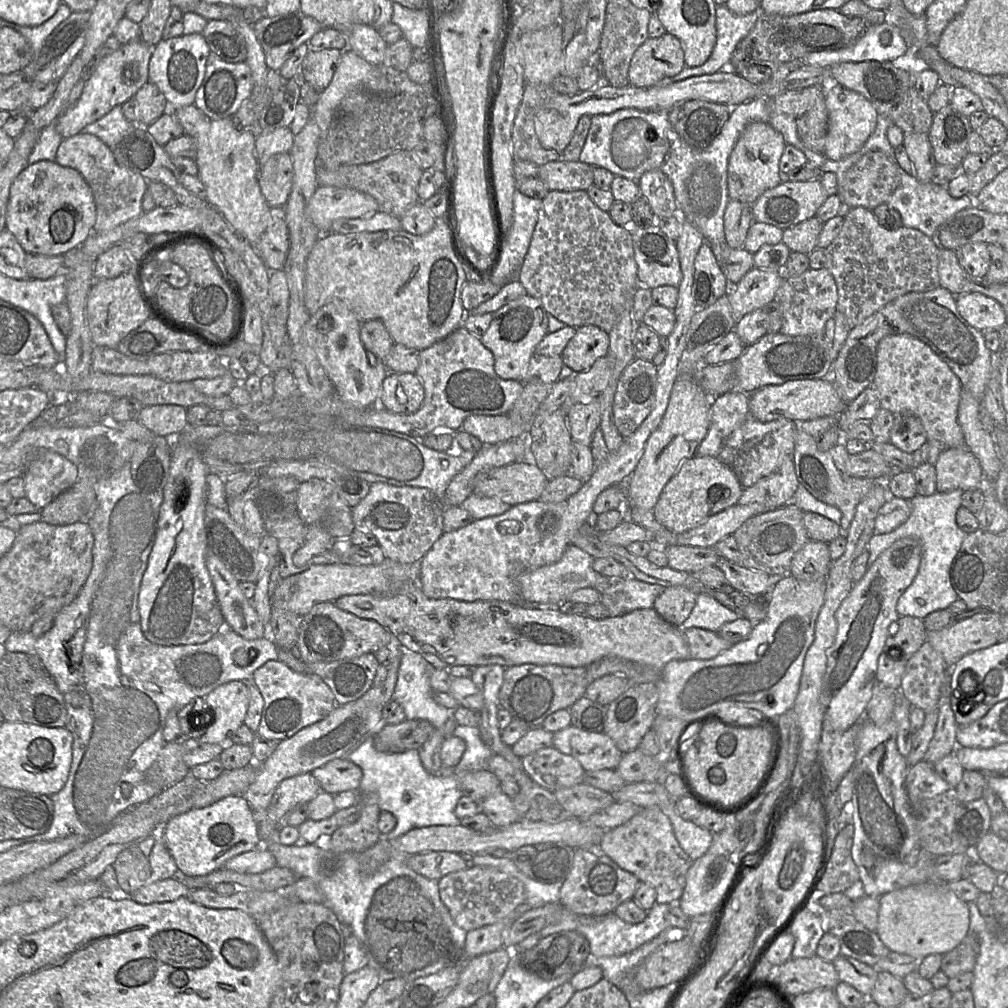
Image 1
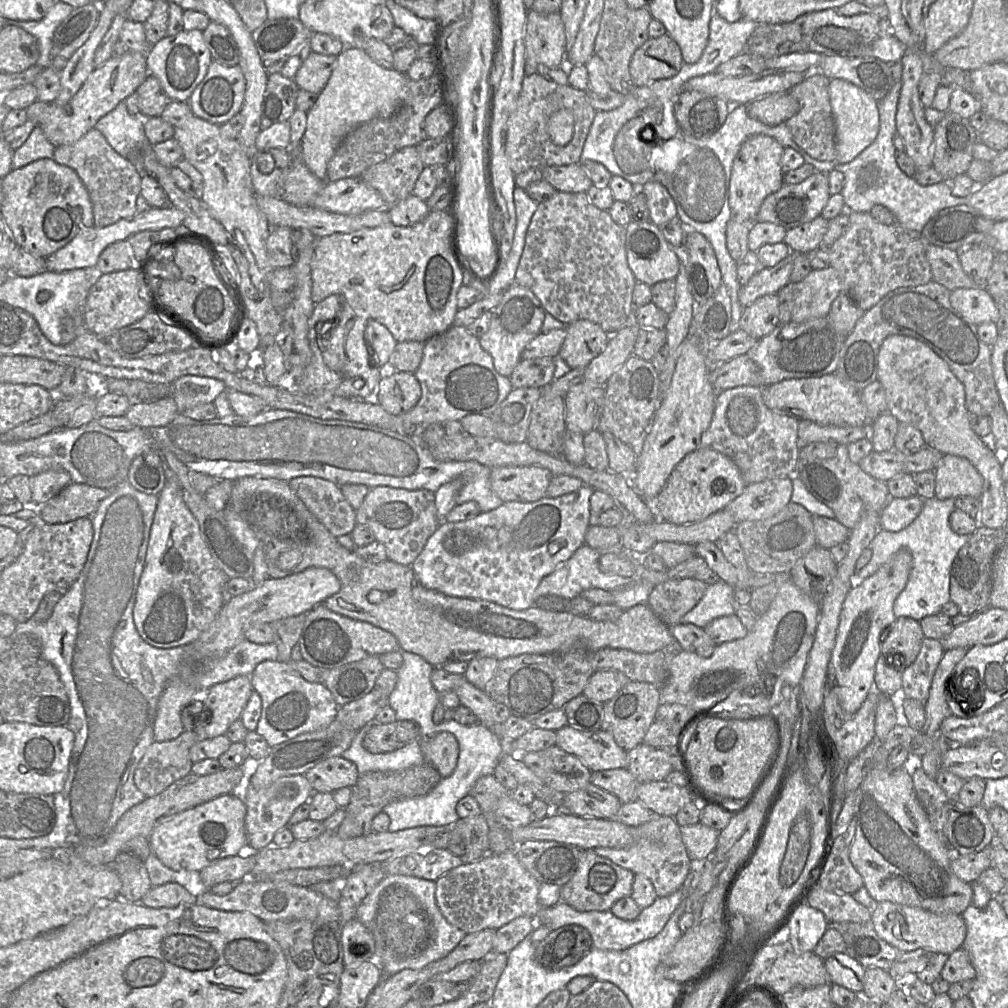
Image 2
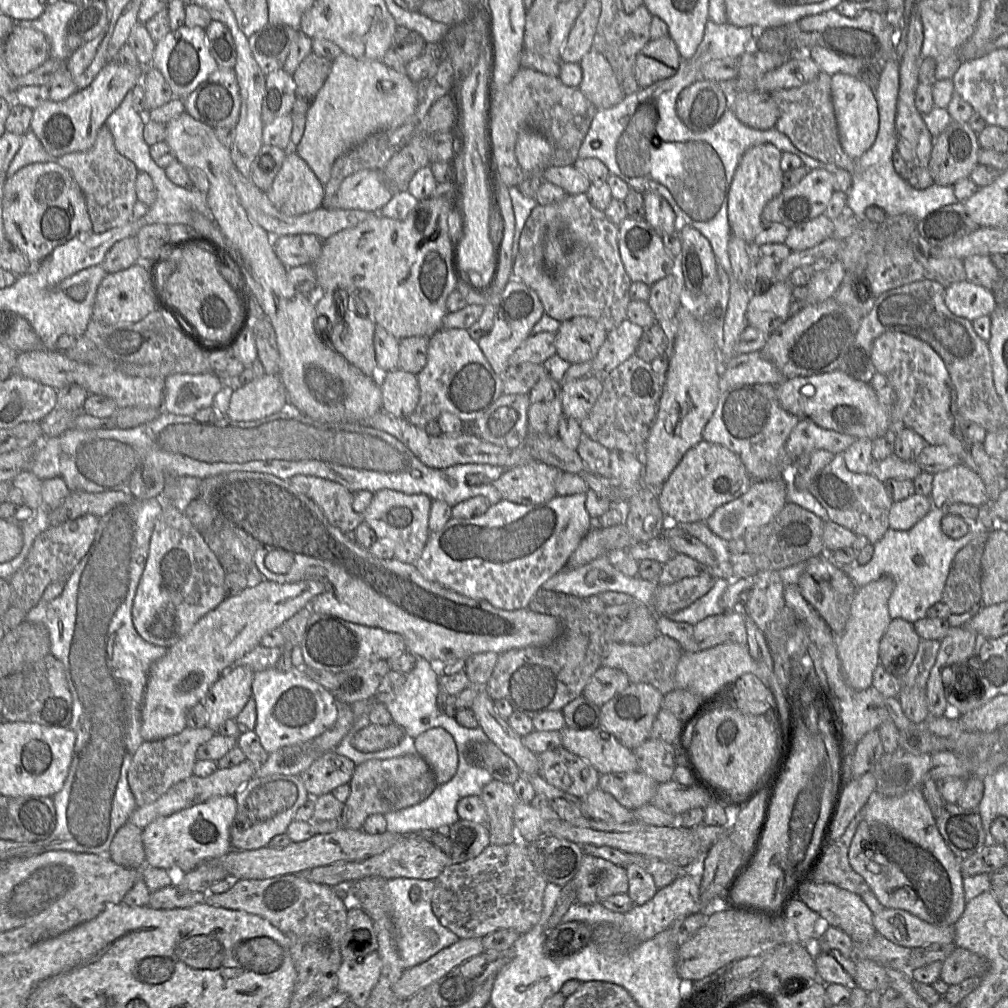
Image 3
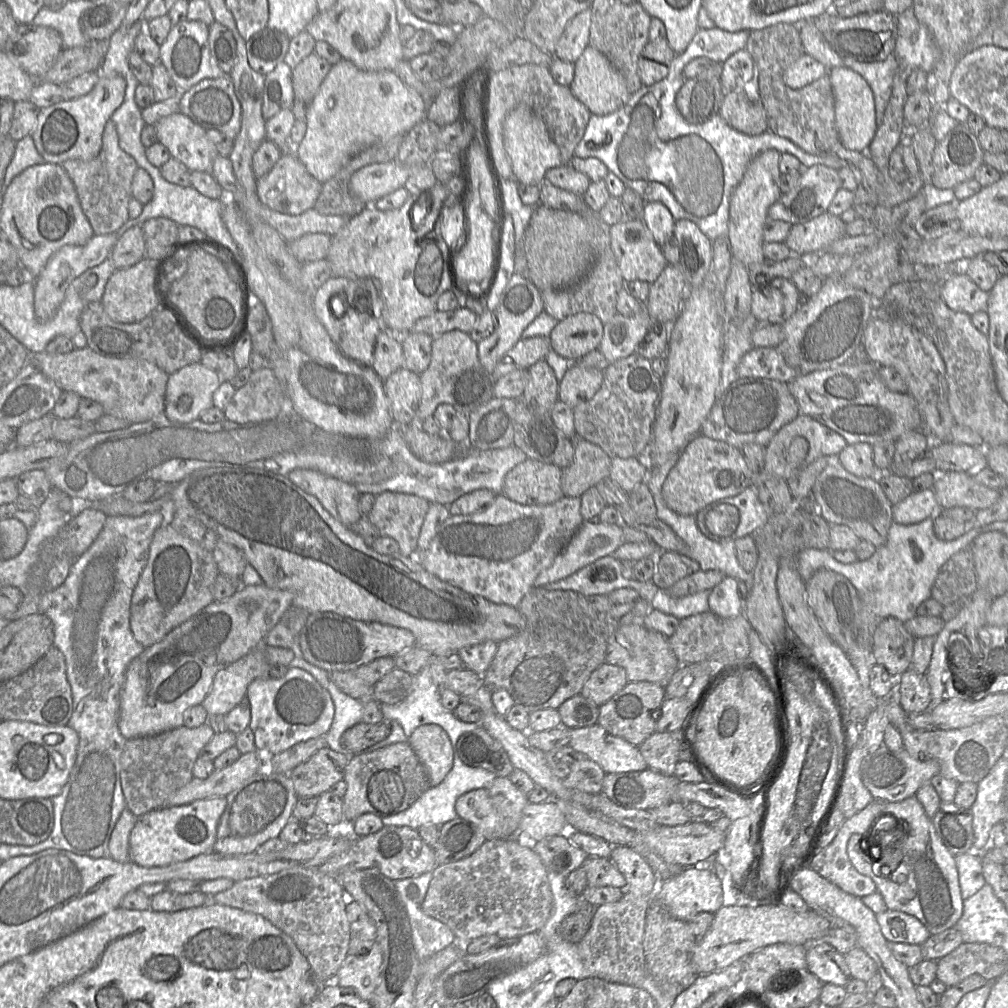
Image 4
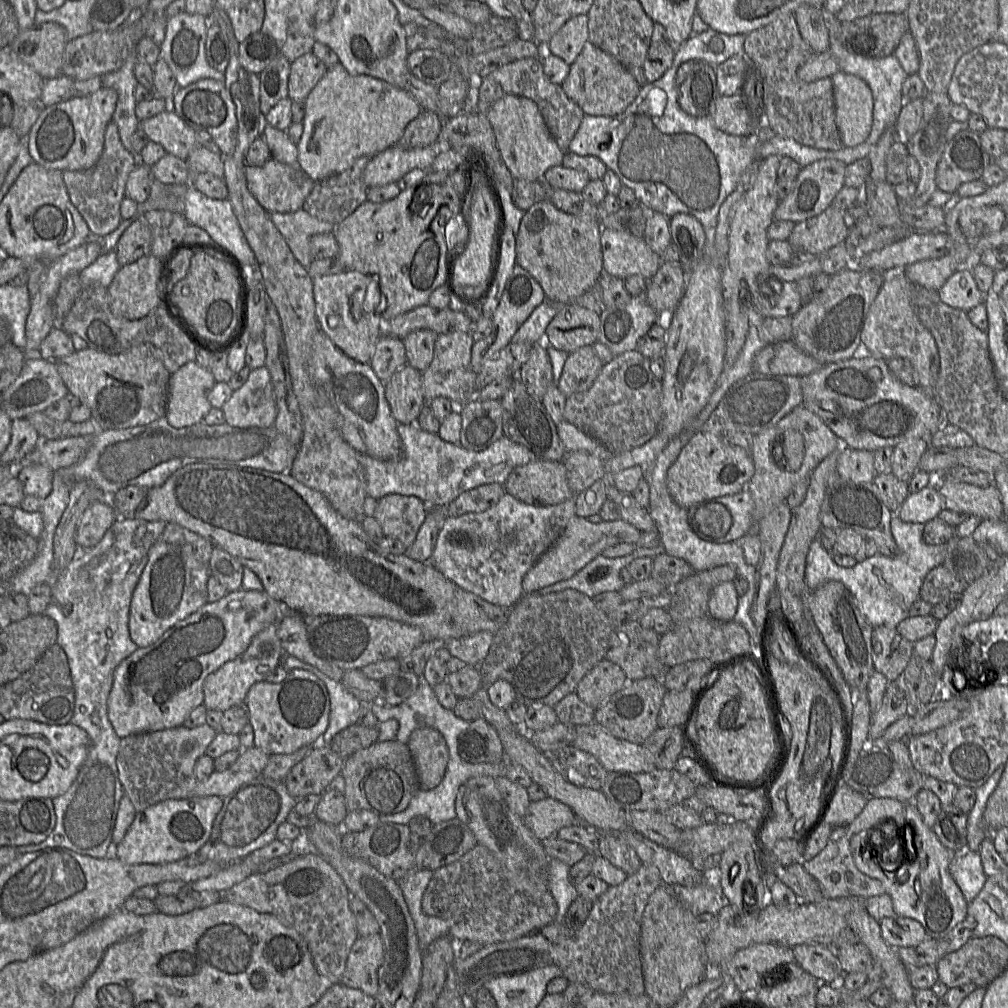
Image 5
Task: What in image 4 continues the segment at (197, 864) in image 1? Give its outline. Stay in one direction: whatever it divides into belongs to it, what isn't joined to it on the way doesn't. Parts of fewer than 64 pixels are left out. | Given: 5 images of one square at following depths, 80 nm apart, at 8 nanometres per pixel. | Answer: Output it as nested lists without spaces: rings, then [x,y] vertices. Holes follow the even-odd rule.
[[[213,797],[154,809],[137,817],[129,837],[131,862],[143,867],[167,866],[213,852],[218,822],[226,805],[225,797]]]

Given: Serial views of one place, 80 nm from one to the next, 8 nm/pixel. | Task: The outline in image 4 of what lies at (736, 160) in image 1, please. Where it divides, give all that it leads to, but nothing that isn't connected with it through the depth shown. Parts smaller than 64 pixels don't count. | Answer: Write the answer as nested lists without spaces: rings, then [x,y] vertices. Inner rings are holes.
[[[770,149],[756,156],[748,165],[746,172],[735,188],[729,203],[728,243],[734,259],[748,267],[761,263],[763,254],[763,228],[768,219],[768,209],[781,198],[779,187],[779,160],[781,153]]]

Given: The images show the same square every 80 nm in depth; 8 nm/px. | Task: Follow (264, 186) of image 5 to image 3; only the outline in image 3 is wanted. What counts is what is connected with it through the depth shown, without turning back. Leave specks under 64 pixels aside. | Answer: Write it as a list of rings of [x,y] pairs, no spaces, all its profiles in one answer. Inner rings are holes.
[[[288,150],[266,195],[280,212],[299,216],[322,206],[324,185],[294,150]]]

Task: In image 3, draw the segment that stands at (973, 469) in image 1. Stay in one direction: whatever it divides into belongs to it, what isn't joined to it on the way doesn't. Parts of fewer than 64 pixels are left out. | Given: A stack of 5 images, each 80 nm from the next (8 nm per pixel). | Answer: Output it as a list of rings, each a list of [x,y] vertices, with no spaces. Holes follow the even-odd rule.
[[[963,463],[934,474],[930,498],[939,508],[953,503],[980,507],[988,502],[982,479]]]

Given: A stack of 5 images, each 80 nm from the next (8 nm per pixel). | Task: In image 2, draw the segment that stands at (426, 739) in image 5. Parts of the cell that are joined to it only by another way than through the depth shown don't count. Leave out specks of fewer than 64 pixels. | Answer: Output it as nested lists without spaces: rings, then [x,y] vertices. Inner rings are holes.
[[[439,732],[430,739],[421,741],[420,745],[425,761],[430,763],[441,777],[452,774],[459,757],[459,744],[452,733]]]

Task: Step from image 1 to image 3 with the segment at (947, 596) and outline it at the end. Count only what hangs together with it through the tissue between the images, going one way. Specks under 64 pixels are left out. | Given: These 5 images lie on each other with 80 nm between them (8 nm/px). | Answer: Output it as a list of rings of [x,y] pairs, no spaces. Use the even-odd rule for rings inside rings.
[[[933,505],[927,515],[910,529],[894,530],[889,527],[884,536],[873,544],[874,553],[867,564],[852,563],[838,566],[857,588],[881,577],[890,576],[895,584],[888,600],[890,617],[902,618],[914,623],[926,617],[927,610],[941,601],[954,556],[976,536],[977,528],[974,525],[966,535],[959,539],[948,537],[941,529],[941,520],[945,515],[945,508]]]

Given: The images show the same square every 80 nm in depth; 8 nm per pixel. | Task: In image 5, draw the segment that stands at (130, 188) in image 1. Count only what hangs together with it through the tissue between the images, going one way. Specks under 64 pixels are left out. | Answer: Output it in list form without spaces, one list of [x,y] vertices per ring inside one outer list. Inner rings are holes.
[[[111,120],[106,127],[104,149],[97,163],[87,170],[62,172],[70,201],[87,223],[92,237],[103,238],[119,226],[122,221],[120,205],[125,197],[126,181],[138,163],[138,156],[123,146],[118,127]]]

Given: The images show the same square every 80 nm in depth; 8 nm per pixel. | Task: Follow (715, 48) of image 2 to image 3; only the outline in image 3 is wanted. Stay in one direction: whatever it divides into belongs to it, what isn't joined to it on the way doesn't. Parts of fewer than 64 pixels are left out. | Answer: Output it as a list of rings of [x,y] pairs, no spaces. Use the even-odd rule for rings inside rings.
[[[708,20],[696,52],[690,59],[681,58],[674,76],[640,88],[611,108],[597,110],[578,152],[579,158],[598,158],[611,174],[624,180],[632,190],[641,194],[657,192],[663,196],[673,208],[679,224],[694,227],[709,240],[717,263],[729,276],[729,302],[721,335],[721,353],[725,359],[735,355],[735,342],[748,326],[746,311],[751,297],[735,278],[728,253],[731,237],[728,199],[741,158],[751,147],[771,143],[782,153],[791,152],[800,157],[803,165],[811,170],[825,169],[834,174],[838,169],[835,164],[823,163],[801,152],[775,127],[757,130],[744,125],[730,109],[705,132],[690,130],[678,117],[678,95],[684,88],[702,79],[702,66],[711,60],[738,59],[750,48],[755,31],[752,27],[716,24]]]

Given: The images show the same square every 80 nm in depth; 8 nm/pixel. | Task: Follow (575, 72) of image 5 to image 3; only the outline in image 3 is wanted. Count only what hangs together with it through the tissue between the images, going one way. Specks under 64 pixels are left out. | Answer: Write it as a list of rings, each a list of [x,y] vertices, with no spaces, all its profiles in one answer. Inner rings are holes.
[[[591,49],[580,61],[582,80],[579,90],[598,109],[608,109],[625,97],[608,60]]]

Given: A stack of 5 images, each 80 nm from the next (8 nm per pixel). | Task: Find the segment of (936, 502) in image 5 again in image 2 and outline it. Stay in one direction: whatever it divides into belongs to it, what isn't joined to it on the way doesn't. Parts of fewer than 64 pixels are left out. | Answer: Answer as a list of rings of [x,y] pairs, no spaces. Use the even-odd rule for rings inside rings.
[[[918,495],[890,498],[879,517],[879,529],[898,532],[909,526],[919,515],[924,500]]]

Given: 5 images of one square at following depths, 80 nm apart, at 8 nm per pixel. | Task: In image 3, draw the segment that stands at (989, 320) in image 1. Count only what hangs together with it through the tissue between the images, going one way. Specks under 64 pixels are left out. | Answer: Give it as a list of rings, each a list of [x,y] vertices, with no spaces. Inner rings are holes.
[[[968,280],[946,288],[945,304],[952,313],[971,322],[981,316],[990,316],[997,306],[991,290]]]

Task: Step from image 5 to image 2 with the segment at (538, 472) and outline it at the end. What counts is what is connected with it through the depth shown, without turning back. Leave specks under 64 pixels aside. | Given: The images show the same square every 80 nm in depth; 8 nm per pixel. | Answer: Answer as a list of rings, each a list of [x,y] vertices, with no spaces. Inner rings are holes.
[[[538,466],[492,468],[490,485],[503,502],[535,502],[546,497],[553,475]]]

